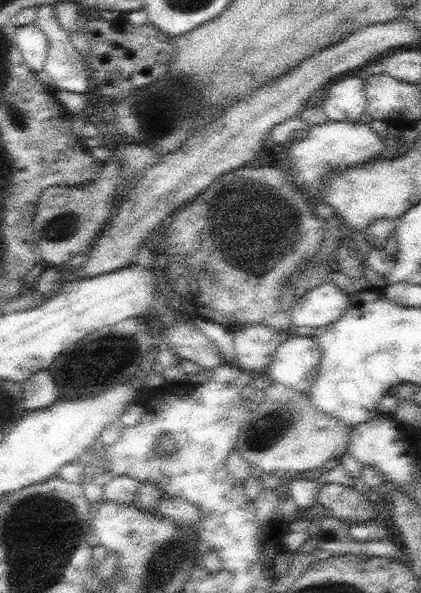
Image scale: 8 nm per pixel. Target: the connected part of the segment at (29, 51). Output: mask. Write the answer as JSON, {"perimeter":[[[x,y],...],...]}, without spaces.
{"perimeter":[[[31,23],[16,28],[17,47],[22,55],[22,60],[35,72],[44,71],[48,39],[47,36]]]}

